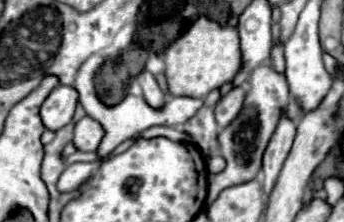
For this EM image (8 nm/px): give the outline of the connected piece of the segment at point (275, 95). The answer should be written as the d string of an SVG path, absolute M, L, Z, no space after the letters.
M257 66L249 76L249 90L245 92L243 110L239 116L225 126L217 140L219 140L219 154L225 158L227 166L221 174L209 176L209 194L207 194L207 206L219 196L221 190L237 184L245 184L257 178L263 166L263 152L275 132L275 126L279 122L279 116L283 108L289 104L289 86L285 80L285 74L277 72L273 66Z

